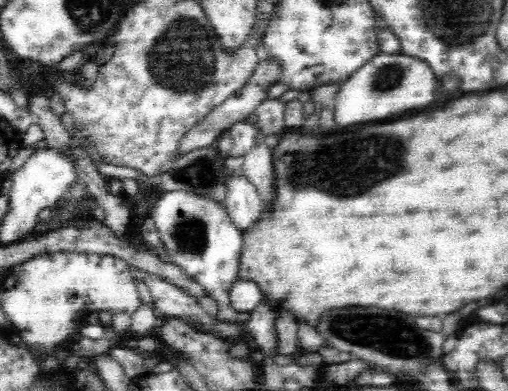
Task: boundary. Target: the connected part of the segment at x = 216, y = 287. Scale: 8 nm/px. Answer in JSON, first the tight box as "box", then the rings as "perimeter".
{"box":[150,189,250,327],"perimeter":[[[182,189],[165,191],[160,200],[152,206],[150,218],[160,230],[164,248],[171,262],[200,283],[209,297],[218,303],[218,314],[215,318],[219,322],[245,327],[246,322],[250,320],[250,314],[233,310],[229,300],[229,290],[234,281],[238,280],[242,231],[231,221],[225,204]]]}

